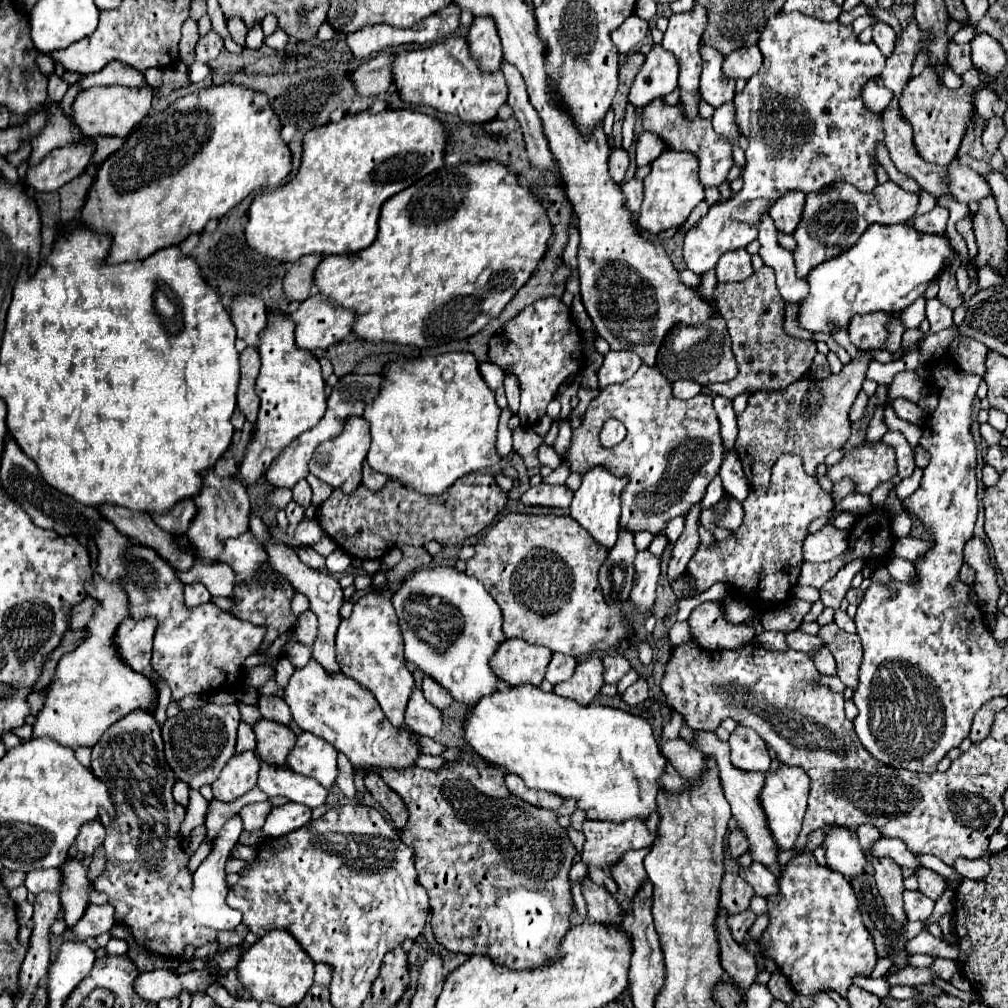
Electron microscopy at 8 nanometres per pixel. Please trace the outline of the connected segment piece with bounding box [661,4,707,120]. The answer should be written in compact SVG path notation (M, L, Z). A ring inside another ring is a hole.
M695 4L693 12L687 12L687 14L673 14L669 18L669 28L663 36L663 42L661 46L665 50L669 50L675 58L677 58L677 64L679 64L679 92L681 92L681 112L687 120L695 120L699 118L699 74L701 74L701 36L703 36L703 30L705 30L705 24L707 24L707 14L705 14L705 8L701 8L701 4Z

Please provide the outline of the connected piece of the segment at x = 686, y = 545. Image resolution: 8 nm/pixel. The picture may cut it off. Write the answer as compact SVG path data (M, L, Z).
M695 504L685 516L685 530L673 546L673 556L667 570L671 582L685 572L689 560L693 558L693 552L697 552L699 548L699 516L701 516L701 504Z

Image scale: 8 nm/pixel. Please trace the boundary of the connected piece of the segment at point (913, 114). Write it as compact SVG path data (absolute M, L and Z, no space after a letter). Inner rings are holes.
M927 66L919 76L911 78L903 90L903 96L899 102L901 112L913 126L915 148L925 162L931 162L937 166L951 164L951 160L959 152L961 140L963 140L969 124L973 124L975 92L981 86L987 86L987 80L985 80L985 74L975 66L969 72L965 72L965 76L961 76L961 78L963 78L963 86L957 90L949 90L939 82L935 68Z

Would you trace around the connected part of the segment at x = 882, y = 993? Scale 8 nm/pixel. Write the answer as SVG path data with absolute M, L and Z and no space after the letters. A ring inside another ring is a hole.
M855 976L855 978L853 978L853 984L869 990L871 994L875 994L875 996L879 996L879 998L885 998L885 996L889 994L889 984L887 984L887 980L883 980L883 978L875 980L875 978L867 978L867 976Z

